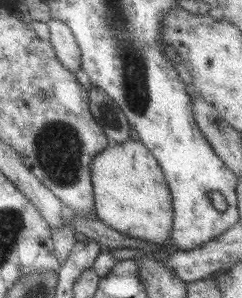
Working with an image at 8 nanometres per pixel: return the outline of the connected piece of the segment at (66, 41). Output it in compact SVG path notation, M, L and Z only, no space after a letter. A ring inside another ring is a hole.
M52 18L47 22L50 30L50 41L54 46L59 62L67 70L76 73L82 69L82 52L72 30L61 20Z

